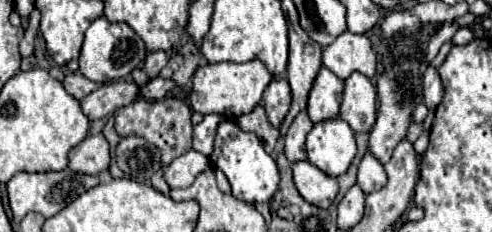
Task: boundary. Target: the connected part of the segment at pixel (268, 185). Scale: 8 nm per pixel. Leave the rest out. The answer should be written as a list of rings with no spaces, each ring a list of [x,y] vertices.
[[[225,119],[217,125],[215,151],[211,155],[211,163],[213,163],[213,167],[221,169],[227,175],[227,179],[233,187],[233,195],[245,203],[265,203],[277,191],[279,171],[277,171],[275,159],[265,153],[263,145],[255,133],[239,129],[237,123],[233,123],[229,119]]]

